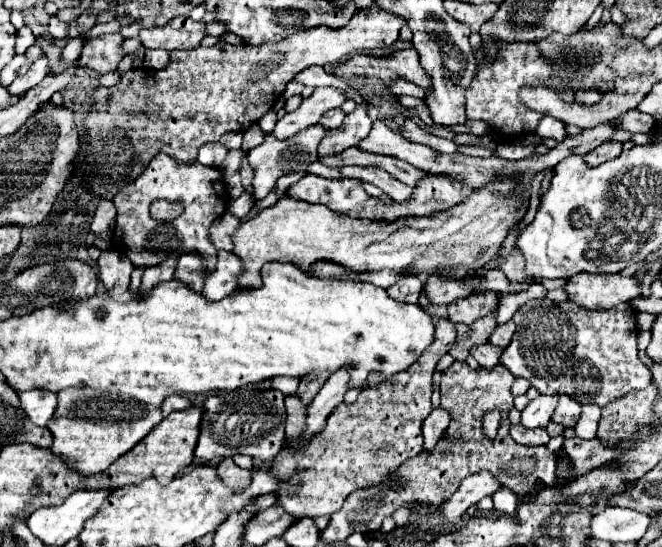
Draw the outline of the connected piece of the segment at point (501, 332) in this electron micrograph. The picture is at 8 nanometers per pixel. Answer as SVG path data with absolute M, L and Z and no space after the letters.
M506 322L506 324L500 324L488 338L490 344L494 346L500 346L500 348L506 348L506 344L510 344L512 340L512 334L514 334L514 322Z

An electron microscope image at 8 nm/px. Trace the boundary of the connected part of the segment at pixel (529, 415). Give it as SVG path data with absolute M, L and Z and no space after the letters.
M558 394L552 396L538 396L534 398L524 410L522 410L522 424L528 428L536 428L536 426L546 426L548 420L552 418L552 412L558 404Z

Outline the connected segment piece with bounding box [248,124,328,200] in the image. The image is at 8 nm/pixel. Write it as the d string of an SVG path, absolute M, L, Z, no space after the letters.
M312 124L306 130L288 138L288 140L278 140L270 132L264 134L264 142L248 152L248 164L254 170L254 182L252 184L254 184L256 200L262 200L274 188L274 182L280 176L286 176L286 174L292 174L292 172L306 172L306 168L312 162L318 162L318 144L326 136L326 132L328 132L328 128L324 128L320 124Z

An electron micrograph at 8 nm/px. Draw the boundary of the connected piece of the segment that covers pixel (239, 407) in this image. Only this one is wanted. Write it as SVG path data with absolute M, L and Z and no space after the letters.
M236 388L230 392L210 394L202 404L200 438L194 454L202 460L222 460L236 454L274 460L284 446L284 422L284 394L278 390Z

